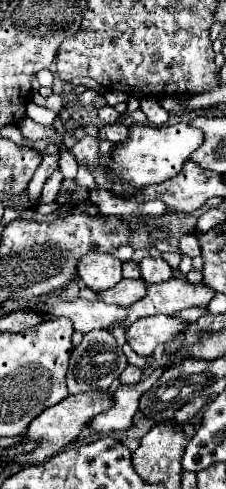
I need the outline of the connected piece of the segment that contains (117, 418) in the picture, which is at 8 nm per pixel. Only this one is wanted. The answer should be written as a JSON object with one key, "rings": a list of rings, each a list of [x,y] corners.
{"rings":[[[156,367],[150,377],[146,377],[144,381],[136,383],[136,385],[122,385],[116,393],[114,393],[114,401],[116,405],[94,417],[90,427],[96,431],[96,433],[112,433],[112,431],[122,431],[122,429],[128,429],[132,425],[132,417],[134,413],[138,411],[138,401],[140,401],[140,395],[144,391],[148,391],[152,387],[152,381],[156,381],[156,377],[160,377],[162,373],[166,371],[166,367]]]}

